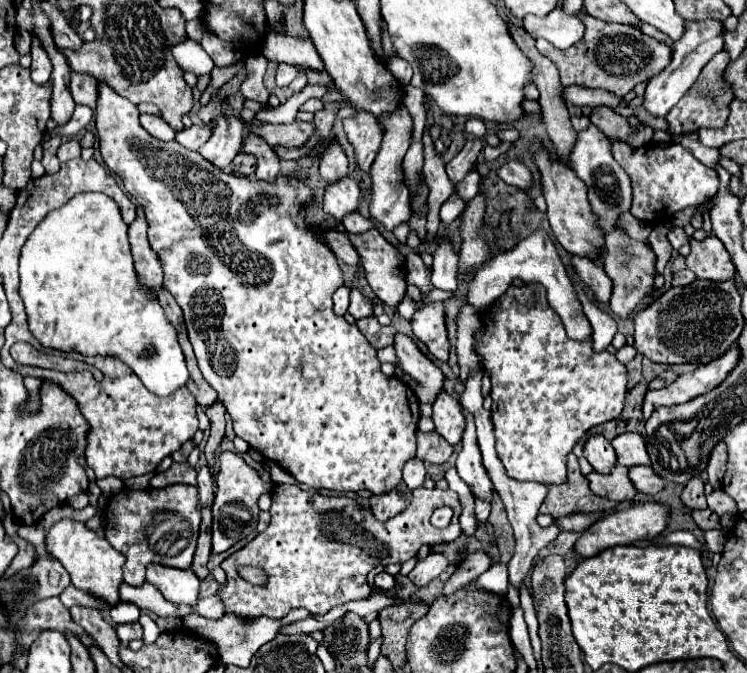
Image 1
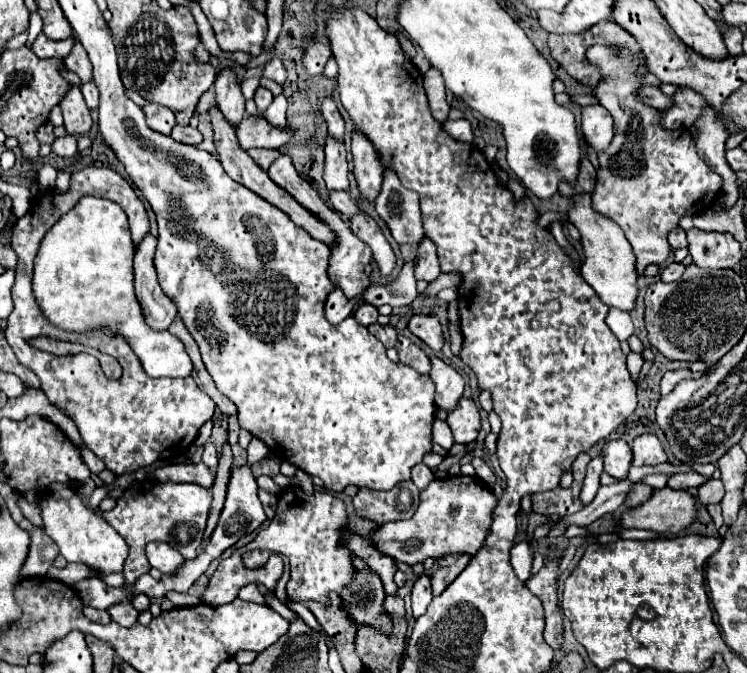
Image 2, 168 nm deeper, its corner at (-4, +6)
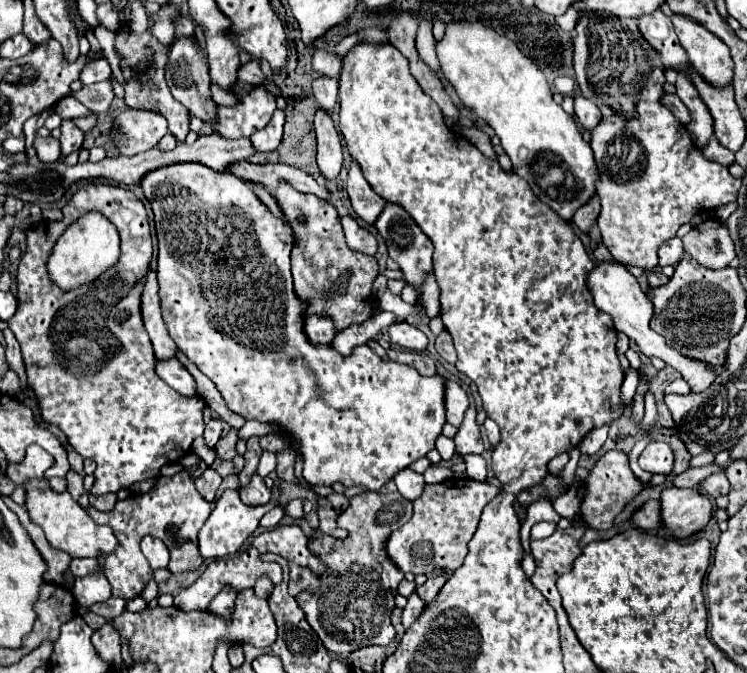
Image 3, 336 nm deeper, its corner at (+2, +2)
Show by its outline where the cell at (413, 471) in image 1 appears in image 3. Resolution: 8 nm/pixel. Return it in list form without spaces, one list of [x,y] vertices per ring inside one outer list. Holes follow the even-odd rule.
[[[402,469],[400,473],[396,473],[394,483],[396,483],[398,491],[410,501],[420,497],[420,493],[424,489],[424,477],[420,473],[414,473],[412,469]]]

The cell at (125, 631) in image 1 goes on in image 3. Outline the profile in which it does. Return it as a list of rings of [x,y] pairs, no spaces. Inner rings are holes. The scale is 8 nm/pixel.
[[[110,597],[108,601],[94,603],[90,611],[94,611],[96,615],[102,615],[104,619],[114,619],[124,611],[124,607],[126,607],[126,601],[122,597]]]

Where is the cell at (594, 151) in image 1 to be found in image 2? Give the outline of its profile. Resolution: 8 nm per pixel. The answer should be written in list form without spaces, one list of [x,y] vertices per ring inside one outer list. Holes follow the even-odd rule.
[[[592,105],[582,109],[582,133],[588,143],[596,153],[602,153],[608,149],[614,137],[612,129],[612,117],[602,105]]]

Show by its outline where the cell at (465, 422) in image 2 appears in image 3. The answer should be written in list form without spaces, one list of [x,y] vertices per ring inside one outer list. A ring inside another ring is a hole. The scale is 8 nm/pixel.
[[[470,407],[466,411],[464,423],[454,437],[454,443],[456,443],[456,453],[462,455],[462,457],[470,455],[470,453],[480,455],[484,451],[484,443],[482,443],[482,437],[480,437],[480,427],[476,423],[476,409],[474,407]]]

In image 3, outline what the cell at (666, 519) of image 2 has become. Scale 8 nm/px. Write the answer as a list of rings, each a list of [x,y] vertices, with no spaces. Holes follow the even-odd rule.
[[[670,487],[662,491],[662,523],[676,539],[688,539],[702,531],[712,519],[714,505],[698,489]]]

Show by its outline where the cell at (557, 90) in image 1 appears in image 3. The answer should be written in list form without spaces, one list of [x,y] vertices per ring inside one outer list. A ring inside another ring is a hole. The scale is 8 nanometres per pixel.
[[[594,195],[584,207],[580,207],[578,209],[578,213],[574,215],[574,225],[582,231],[582,233],[590,233],[590,229],[592,229],[592,225],[596,223],[596,219],[598,219],[598,213],[600,213],[600,199],[598,199],[598,195]]]

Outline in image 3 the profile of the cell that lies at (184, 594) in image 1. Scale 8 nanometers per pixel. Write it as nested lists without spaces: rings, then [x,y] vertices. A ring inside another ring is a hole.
[[[146,535],[146,537],[142,539],[140,547],[142,547],[142,553],[146,555],[146,559],[150,561],[150,567],[152,567],[152,569],[160,569],[160,567],[166,567],[166,565],[168,565],[170,553],[168,553],[166,545],[164,545],[160,539]]]

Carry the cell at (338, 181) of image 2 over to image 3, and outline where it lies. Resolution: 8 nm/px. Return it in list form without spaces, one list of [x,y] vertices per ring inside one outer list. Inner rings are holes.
[[[316,109],[314,131],[318,139],[318,167],[326,179],[336,179],[342,169],[342,143],[332,115],[324,109]]]

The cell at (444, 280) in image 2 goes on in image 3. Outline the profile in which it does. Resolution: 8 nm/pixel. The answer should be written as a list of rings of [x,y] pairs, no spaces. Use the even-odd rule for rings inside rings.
[[[382,311],[378,313],[376,317],[372,317],[372,319],[364,321],[364,323],[360,323],[360,325],[350,325],[348,329],[336,333],[336,337],[334,337],[334,341],[332,341],[332,347],[334,347],[340,355],[346,357],[346,355],[350,355],[356,347],[366,345],[370,339],[376,339],[378,333],[380,333],[383,328],[393,324],[394,315],[390,312]]]

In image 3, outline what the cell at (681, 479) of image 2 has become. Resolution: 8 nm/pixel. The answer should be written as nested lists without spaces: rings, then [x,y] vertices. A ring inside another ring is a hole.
[[[718,473],[718,475],[710,475],[706,481],[702,481],[698,489],[702,489],[710,499],[716,499],[730,491],[730,481],[726,479],[724,473]]]

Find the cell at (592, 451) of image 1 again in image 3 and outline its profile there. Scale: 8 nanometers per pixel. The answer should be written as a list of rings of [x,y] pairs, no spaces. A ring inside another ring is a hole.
[[[608,451],[588,473],[588,477],[582,483],[584,497],[580,505],[580,519],[590,529],[610,529],[616,515],[644,489],[642,481],[636,479],[636,475],[628,467],[628,455],[620,451]]]

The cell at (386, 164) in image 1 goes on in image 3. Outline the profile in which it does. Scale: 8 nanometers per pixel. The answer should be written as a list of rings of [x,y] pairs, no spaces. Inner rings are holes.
[[[386,203],[384,211],[382,211],[382,215],[378,217],[378,221],[376,221],[374,227],[378,229],[378,233],[380,233],[382,239],[386,241],[388,255],[398,263],[400,271],[404,273],[404,281],[414,287],[414,291],[416,291],[416,295],[418,295],[414,305],[416,305],[418,309],[424,309],[422,299],[420,299],[420,295],[422,295],[422,289],[420,289],[420,287],[424,285],[426,277],[434,271],[434,267],[432,267],[432,253],[434,253],[432,241],[422,233],[422,229],[412,221],[412,217],[410,217],[404,209],[400,209],[400,205],[392,205],[392,203]]]

